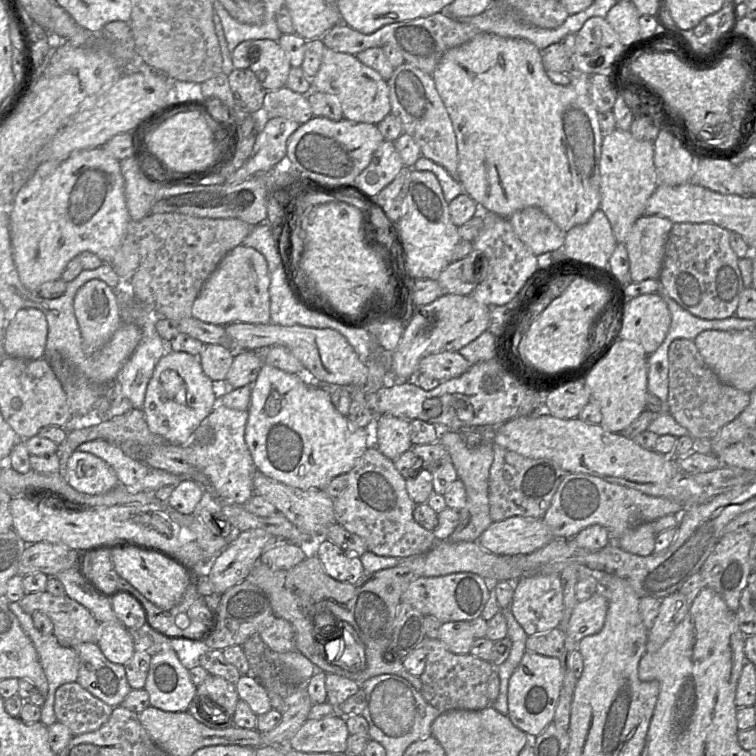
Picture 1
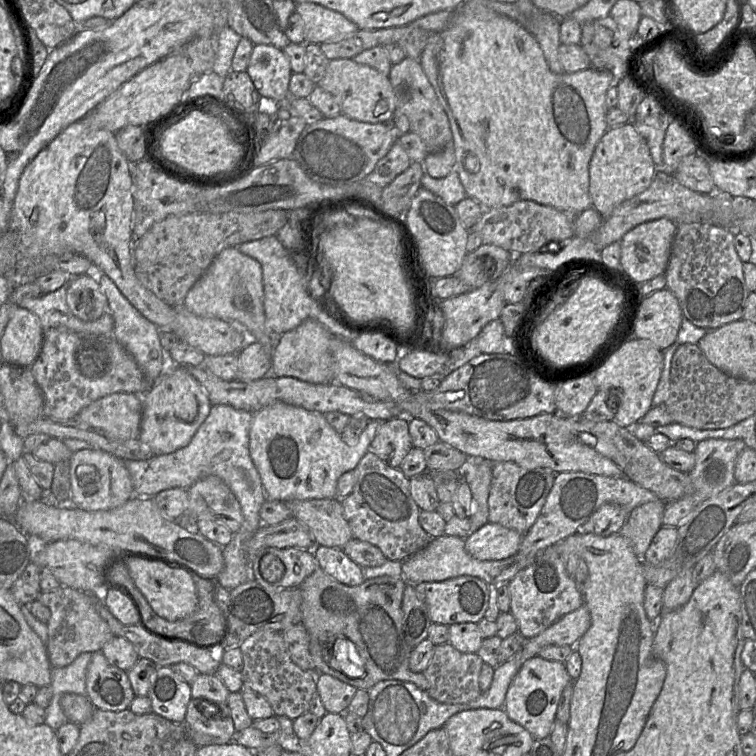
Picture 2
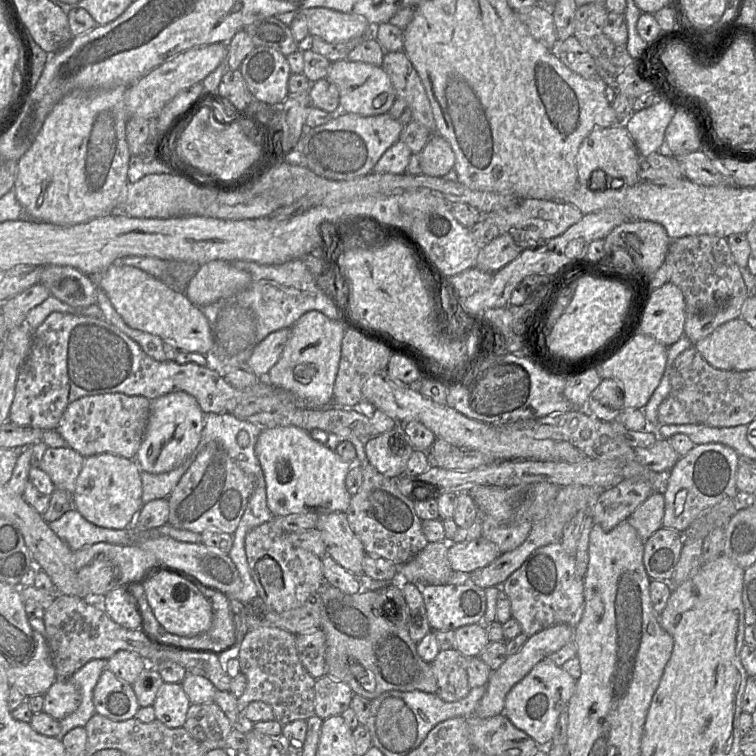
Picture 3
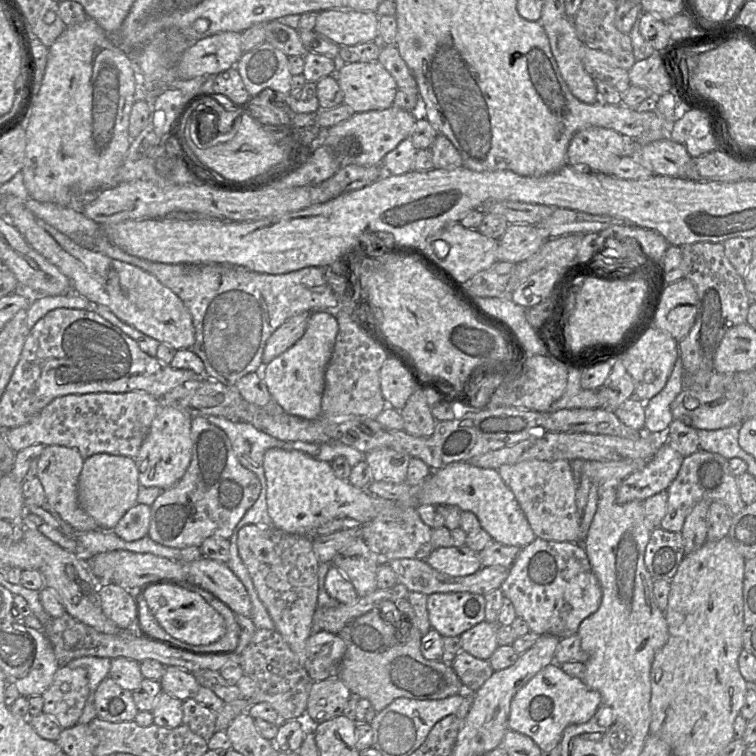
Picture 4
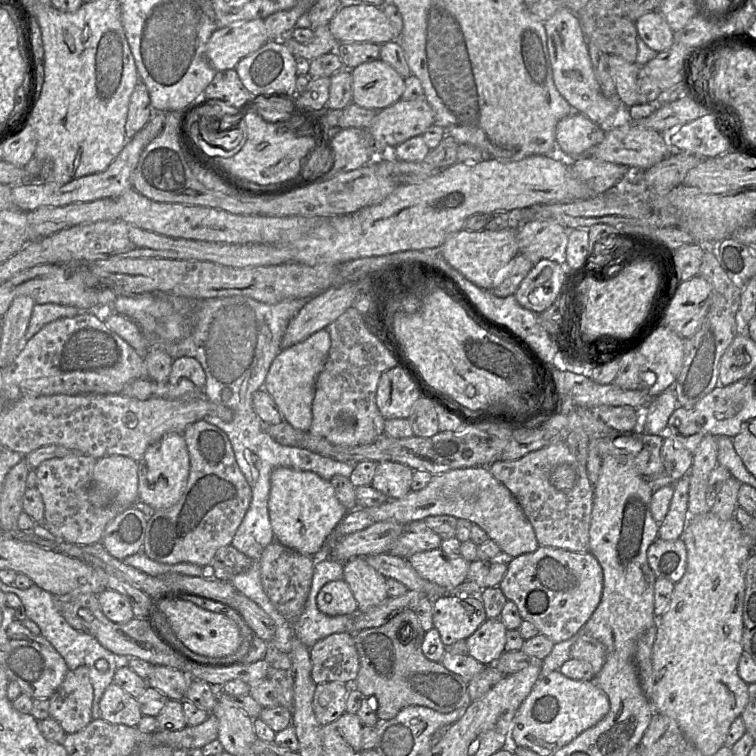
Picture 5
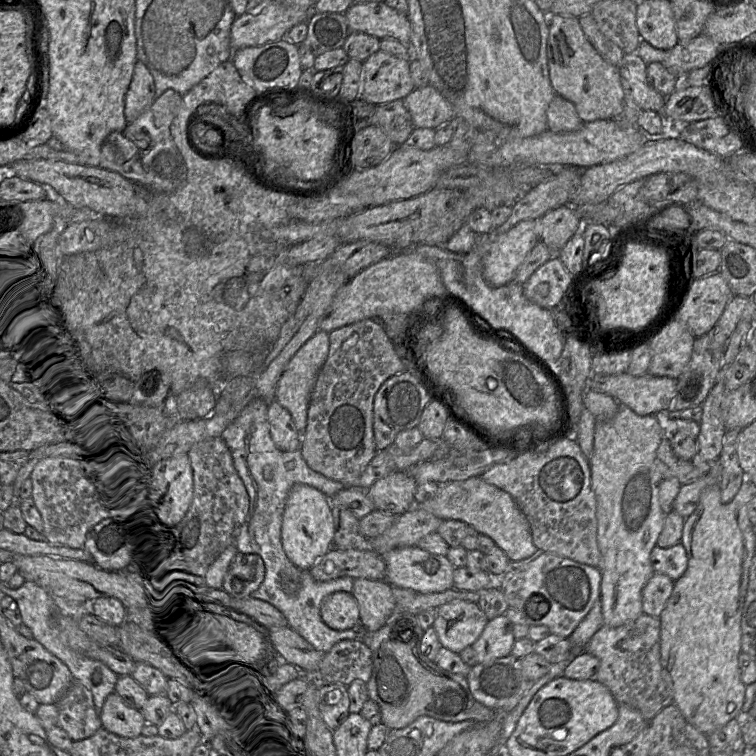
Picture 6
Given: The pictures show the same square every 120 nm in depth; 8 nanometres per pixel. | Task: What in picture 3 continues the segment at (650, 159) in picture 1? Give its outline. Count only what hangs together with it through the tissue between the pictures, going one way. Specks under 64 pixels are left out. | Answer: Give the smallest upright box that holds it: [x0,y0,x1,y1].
[575,124,640,189]

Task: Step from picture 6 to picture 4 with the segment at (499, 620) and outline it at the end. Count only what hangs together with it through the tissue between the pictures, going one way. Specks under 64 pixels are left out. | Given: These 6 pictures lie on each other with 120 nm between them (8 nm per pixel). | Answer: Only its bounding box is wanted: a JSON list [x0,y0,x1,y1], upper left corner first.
[459,620,499,660]

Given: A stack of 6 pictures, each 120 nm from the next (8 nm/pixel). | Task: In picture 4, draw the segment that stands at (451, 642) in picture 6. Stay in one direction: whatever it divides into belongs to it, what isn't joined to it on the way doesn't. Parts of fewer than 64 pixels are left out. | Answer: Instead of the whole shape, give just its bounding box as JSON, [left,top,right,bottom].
[427,592,485,637]

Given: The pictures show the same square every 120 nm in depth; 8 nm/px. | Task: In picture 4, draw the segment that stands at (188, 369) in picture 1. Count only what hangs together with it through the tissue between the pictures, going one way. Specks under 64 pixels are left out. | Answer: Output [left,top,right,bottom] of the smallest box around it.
[134,404,192,490]

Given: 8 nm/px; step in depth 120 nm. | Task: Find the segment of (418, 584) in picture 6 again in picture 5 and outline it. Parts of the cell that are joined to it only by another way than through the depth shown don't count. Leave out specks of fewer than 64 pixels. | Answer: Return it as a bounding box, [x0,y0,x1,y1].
[408,547,470,592]

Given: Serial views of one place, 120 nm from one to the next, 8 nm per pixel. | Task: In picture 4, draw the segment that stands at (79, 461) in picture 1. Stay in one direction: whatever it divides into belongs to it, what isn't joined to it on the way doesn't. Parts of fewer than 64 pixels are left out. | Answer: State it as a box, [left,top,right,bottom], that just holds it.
[78,453,139,530]

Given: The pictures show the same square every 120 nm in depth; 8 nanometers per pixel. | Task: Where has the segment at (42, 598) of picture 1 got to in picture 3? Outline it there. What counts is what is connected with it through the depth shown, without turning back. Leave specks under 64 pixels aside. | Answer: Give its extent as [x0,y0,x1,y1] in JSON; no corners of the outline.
[42,594,161,679]

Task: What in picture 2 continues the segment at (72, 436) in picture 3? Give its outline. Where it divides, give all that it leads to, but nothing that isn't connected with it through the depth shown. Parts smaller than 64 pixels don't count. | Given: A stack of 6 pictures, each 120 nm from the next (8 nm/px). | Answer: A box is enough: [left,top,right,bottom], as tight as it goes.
[73,392,143,440]

